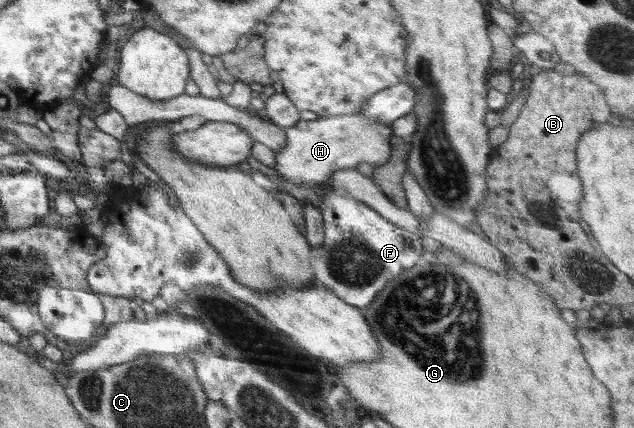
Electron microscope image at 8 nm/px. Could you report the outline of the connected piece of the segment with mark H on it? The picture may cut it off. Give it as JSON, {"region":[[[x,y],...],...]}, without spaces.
{"region":[[[353,113],[353,114],[323,116],[314,121],[311,120],[306,121],[300,119],[293,126],[285,128],[285,134],[286,134],[287,143],[285,143],[285,146],[281,147],[279,151],[275,152],[275,166],[272,168],[278,171],[278,175],[280,175],[282,179],[285,179],[286,183],[290,183],[290,185],[295,184],[296,187],[312,188],[320,191],[320,184],[324,183],[324,181],[329,179],[332,173],[334,172],[340,170],[347,170],[348,168],[356,168],[357,165],[360,165],[360,163],[370,163],[374,167],[381,166],[384,165],[391,156],[391,143],[389,141],[391,140],[392,133],[391,133],[390,125],[386,125],[384,122],[376,123],[373,119],[370,119],[368,116],[365,116],[364,114]]]}

